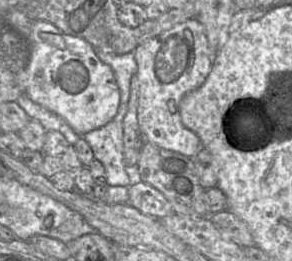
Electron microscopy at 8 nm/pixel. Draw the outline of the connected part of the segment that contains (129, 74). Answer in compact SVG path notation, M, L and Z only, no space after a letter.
M99 50L95 51L100 60L109 65L113 70L121 94L120 103L128 105L131 93L131 80L137 72L134 53L116 55L102 53Z

